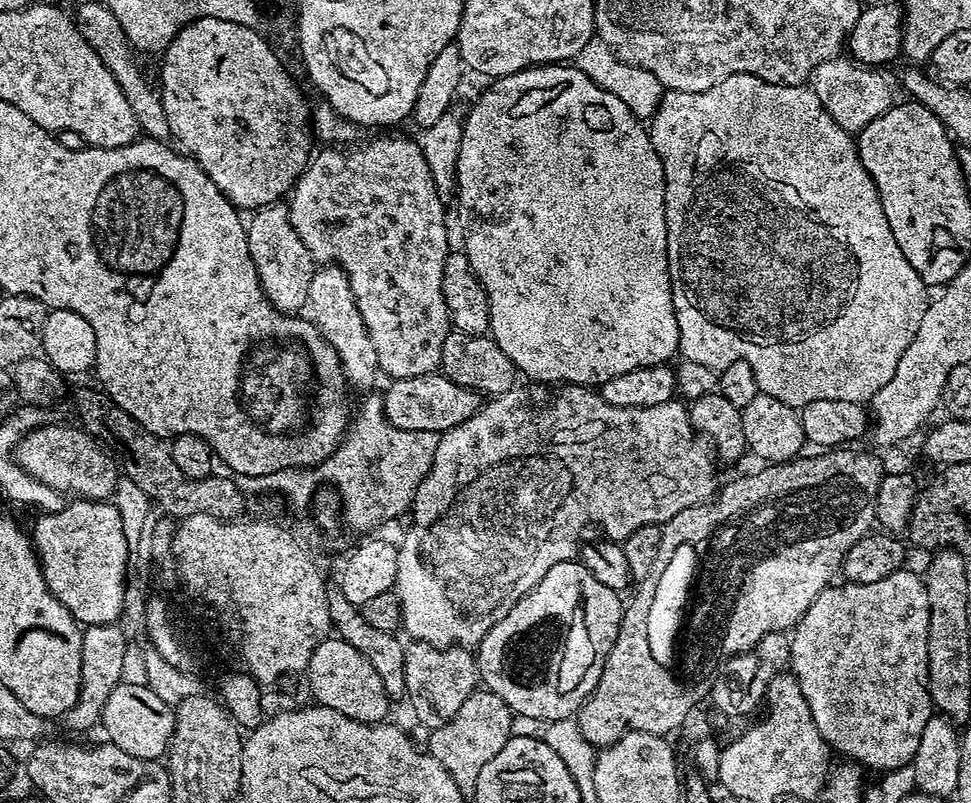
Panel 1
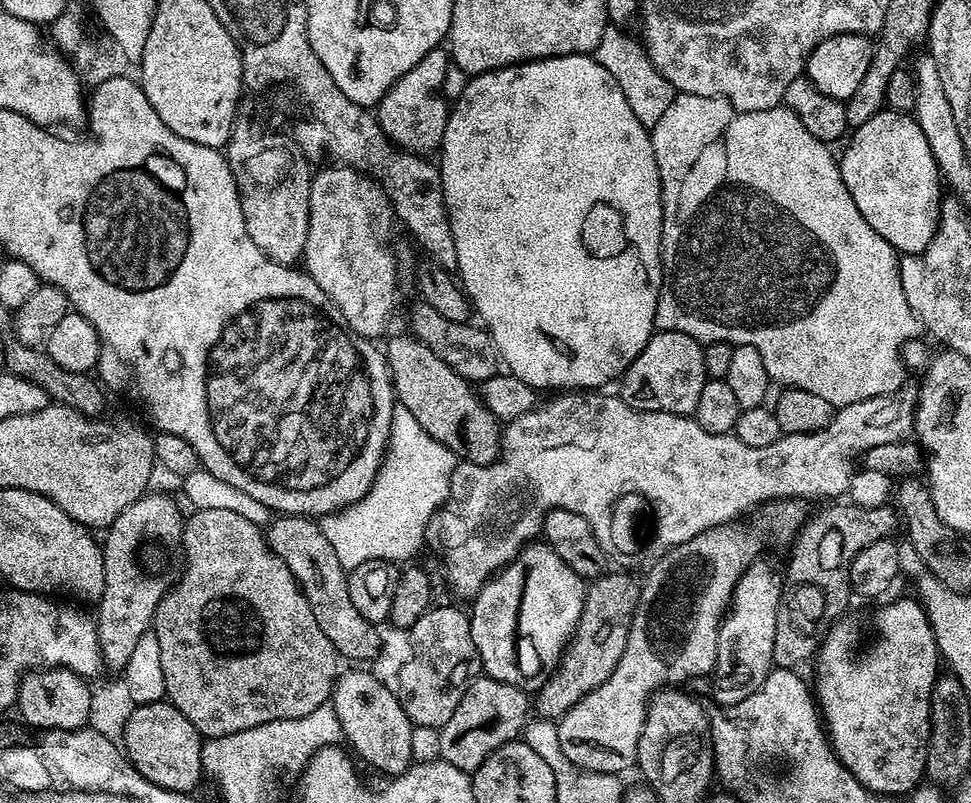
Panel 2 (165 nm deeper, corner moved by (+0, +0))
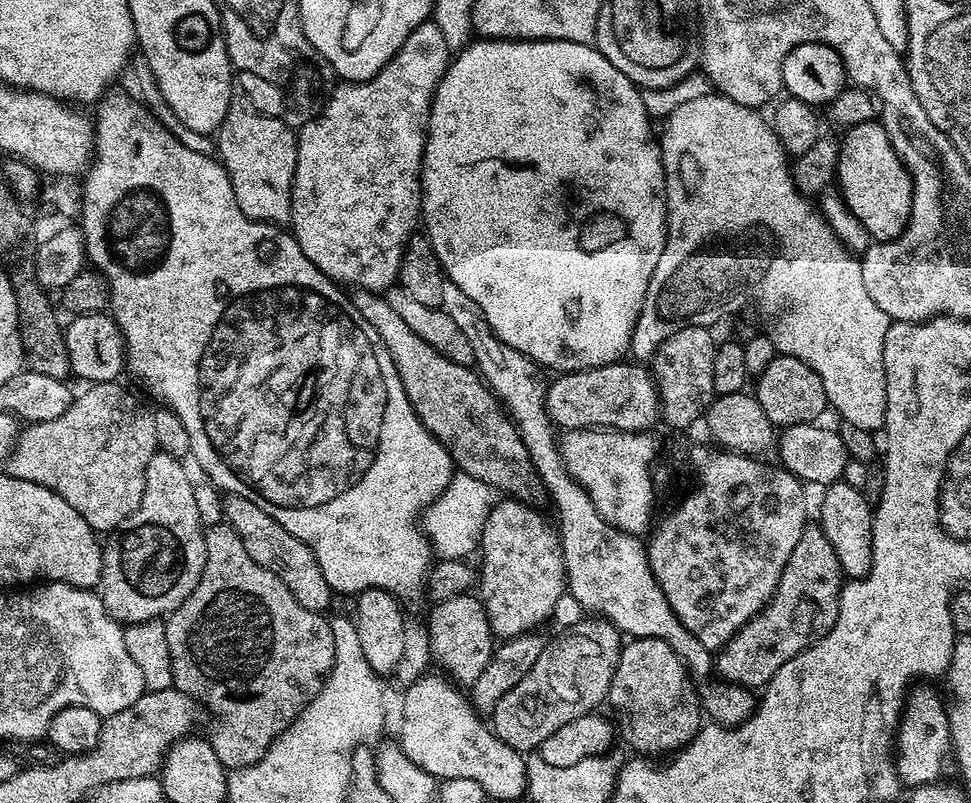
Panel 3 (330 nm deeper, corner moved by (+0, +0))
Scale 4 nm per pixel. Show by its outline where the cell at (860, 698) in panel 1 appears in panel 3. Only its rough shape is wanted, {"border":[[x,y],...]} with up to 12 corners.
{"border":[[931,683],[907,693],[896,729],[896,774],[941,779],[953,751],[949,709]]}

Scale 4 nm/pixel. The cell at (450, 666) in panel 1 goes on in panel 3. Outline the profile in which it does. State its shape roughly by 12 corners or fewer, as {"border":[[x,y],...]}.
{"border":[[479,595],[439,601],[427,651],[457,685],[486,670],[494,637]]}

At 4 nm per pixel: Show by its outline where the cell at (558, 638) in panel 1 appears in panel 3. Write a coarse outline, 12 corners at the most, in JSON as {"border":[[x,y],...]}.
{"border":[[539,507],[488,510],[478,595],[493,637],[539,629],[566,596]]}

